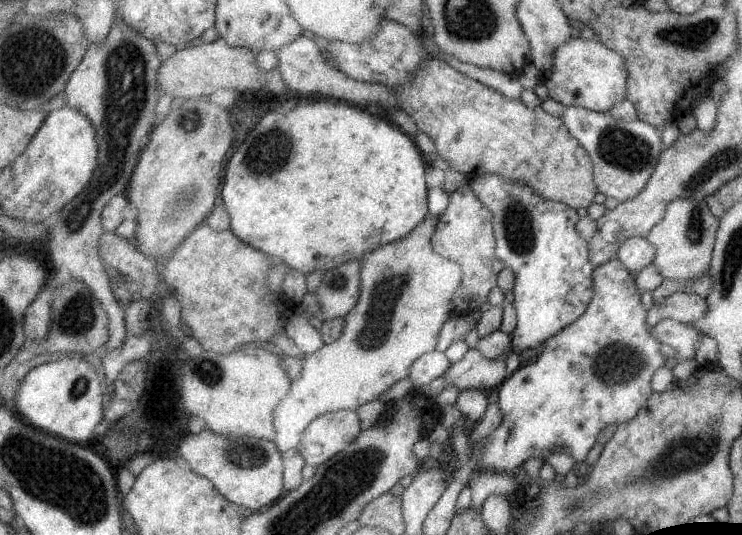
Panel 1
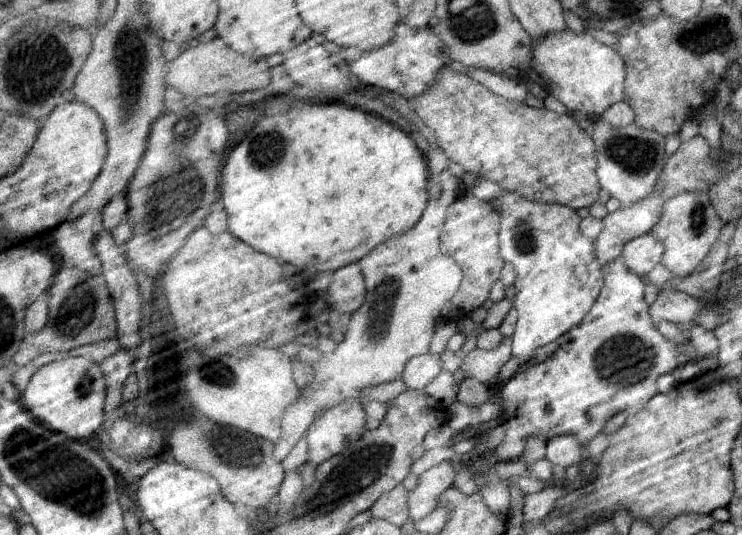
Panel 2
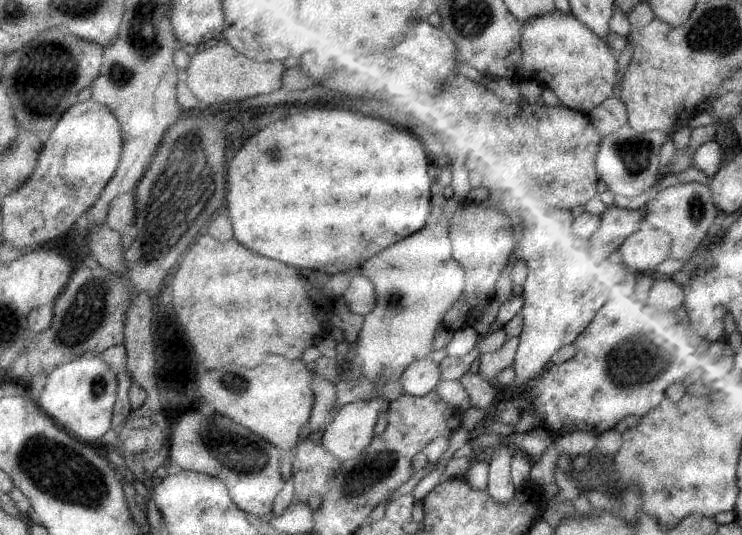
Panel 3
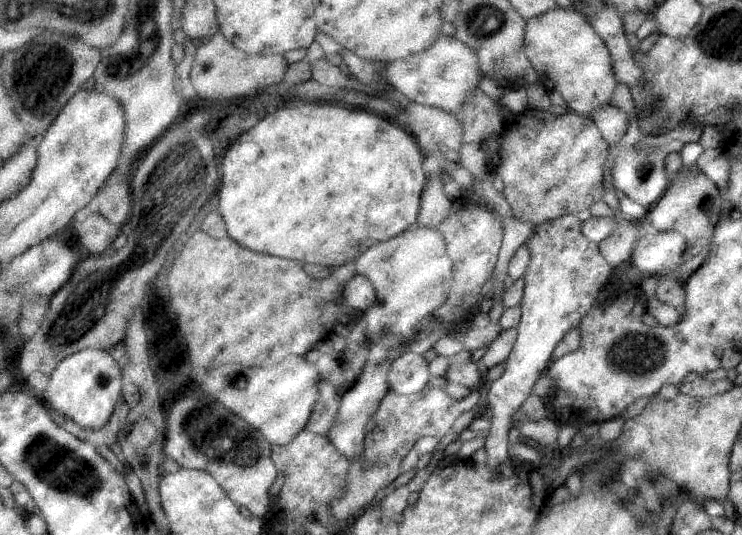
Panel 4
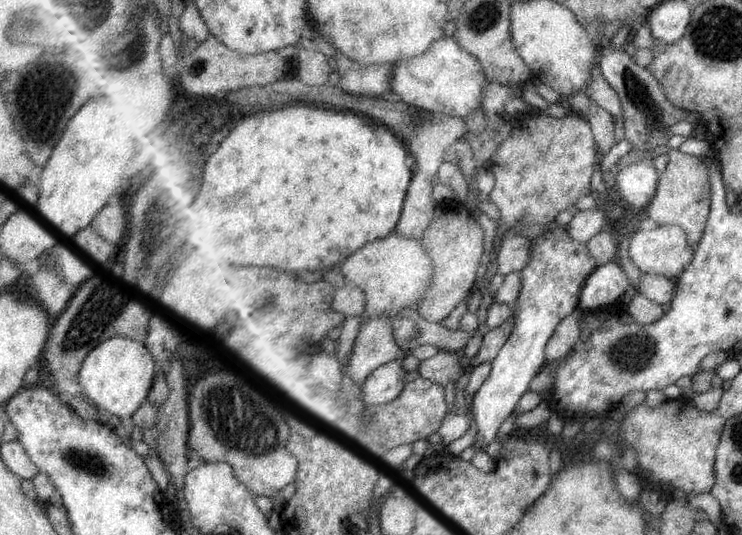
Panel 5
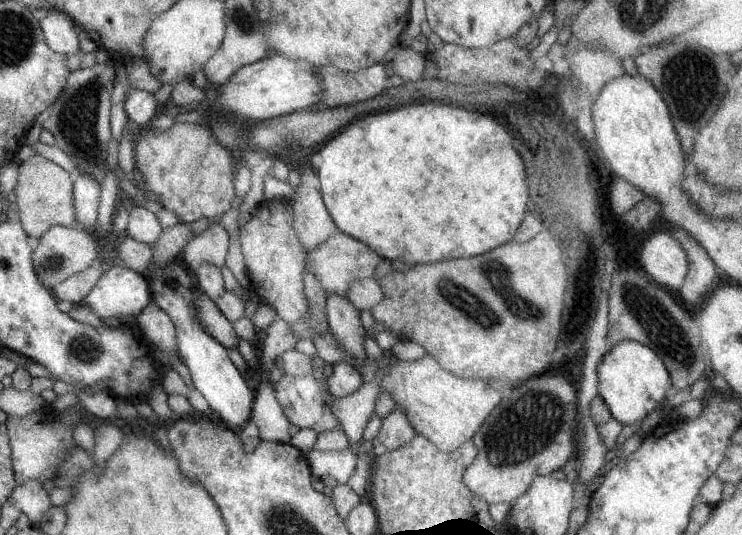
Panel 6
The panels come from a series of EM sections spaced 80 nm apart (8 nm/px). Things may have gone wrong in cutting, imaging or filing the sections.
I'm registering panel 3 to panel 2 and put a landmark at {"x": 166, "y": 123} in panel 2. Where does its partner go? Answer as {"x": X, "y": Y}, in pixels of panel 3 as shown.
{"x": 172, "y": 128}

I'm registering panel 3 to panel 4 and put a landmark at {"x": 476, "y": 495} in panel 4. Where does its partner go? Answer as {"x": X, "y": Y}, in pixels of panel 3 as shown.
{"x": 482, "y": 500}

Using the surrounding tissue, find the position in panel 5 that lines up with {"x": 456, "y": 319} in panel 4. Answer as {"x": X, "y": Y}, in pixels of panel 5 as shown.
{"x": 441, "y": 322}

